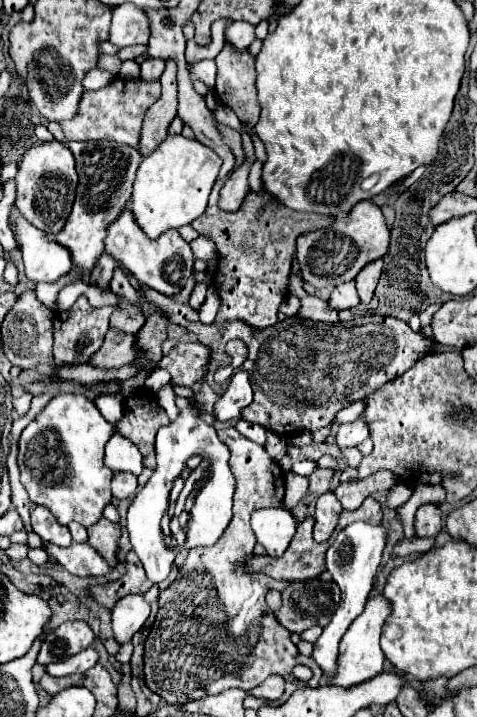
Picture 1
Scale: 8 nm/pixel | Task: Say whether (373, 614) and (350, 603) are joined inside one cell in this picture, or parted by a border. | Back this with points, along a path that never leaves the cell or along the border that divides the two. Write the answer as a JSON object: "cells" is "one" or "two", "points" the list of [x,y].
{"cells":"two","points":[[330,678],[337,673],[340,641],[344,633],[350,628],[352,621],[355,621],[358,615],[364,611],[368,595],[373,587]]}

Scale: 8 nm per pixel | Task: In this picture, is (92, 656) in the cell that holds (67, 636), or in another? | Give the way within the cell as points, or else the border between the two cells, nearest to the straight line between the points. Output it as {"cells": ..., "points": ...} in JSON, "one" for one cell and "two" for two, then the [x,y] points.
{"cells":"two","points":[[46,666],[66,660],[68,657],[84,651],[84,649],[93,647]]}

